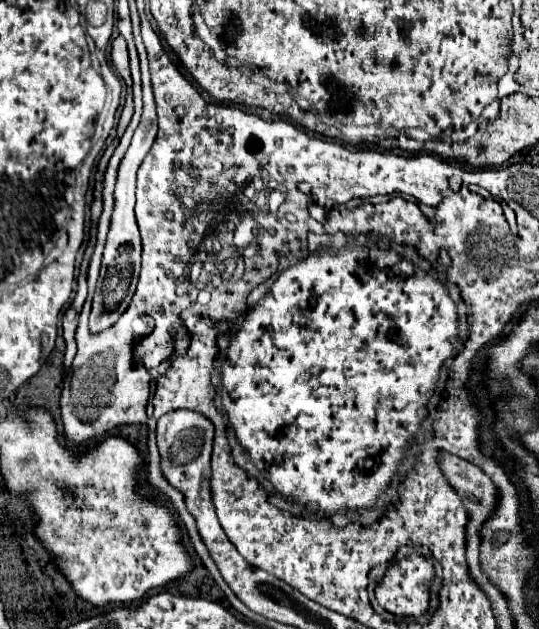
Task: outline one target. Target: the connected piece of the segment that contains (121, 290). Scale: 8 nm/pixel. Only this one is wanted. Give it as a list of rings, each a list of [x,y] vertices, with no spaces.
[[[137,20],[133,22],[133,34],[135,34],[135,44],[137,44],[137,52],[139,52],[139,60],[141,60],[141,78],[143,78],[143,116],[141,122],[135,130],[133,142],[125,154],[125,158],[121,160],[119,166],[119,176],[117,176],[117,186],[115,186],[115,210],[111,216],[111,230],[107,236],[107,246],[105,246],[105,254],[103,254],[103,266],[101,266],[101,276],[97,282],[97,290],[95,290],[95,298],[93,298],[93,308],[91,308],[91,316],[89,316],[89,330],[93,334],[103,332],[107,328],[111,328],[121,314],[127,310],[133,294],[135,294],[135,286],[139,280],[139,264],[141,264],[141,238],[139,238],[139,230],[137,230],[137,222],[135,222],[135,214],[133,214],[133,206],[135,206],[135,176],[137,170],[145,158],[145,154],[149,152],[149,148],[153,146],[153,140],[157,136],[157,112],[155,112],[155,100],[153,100],[153,90],[151,90],[151,78],[149,78],[149,66],[147,66],[147,52],[141,40],[141,28],[137,24]]]

